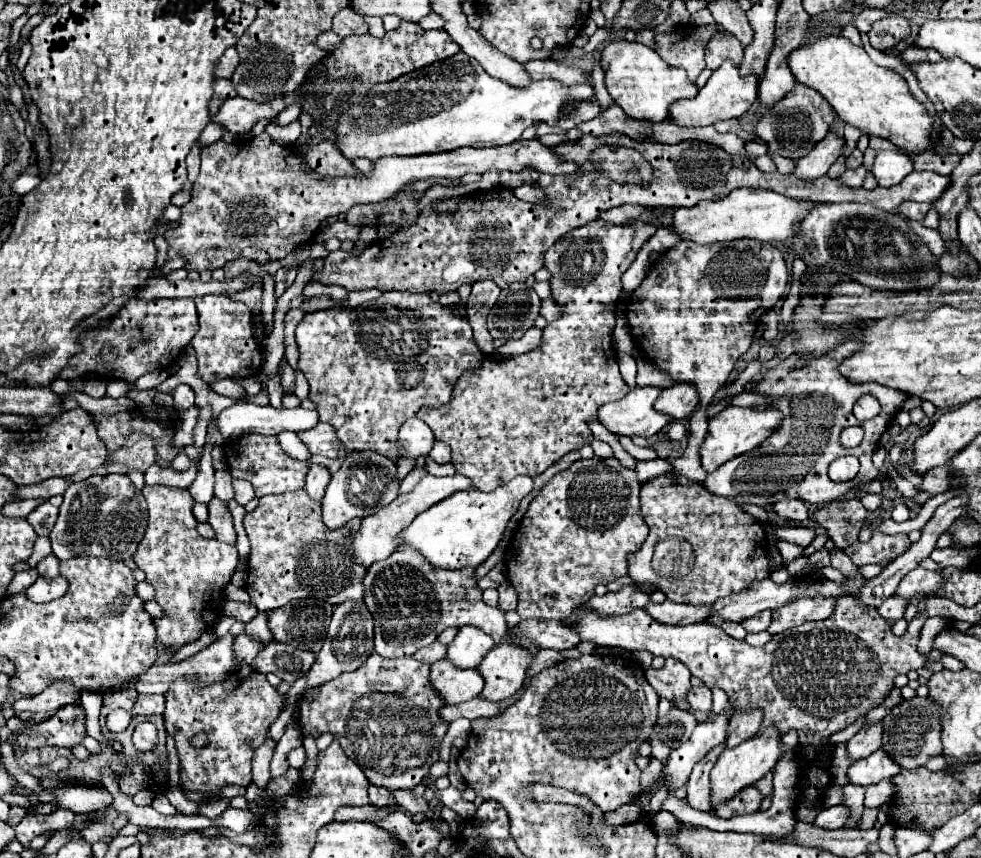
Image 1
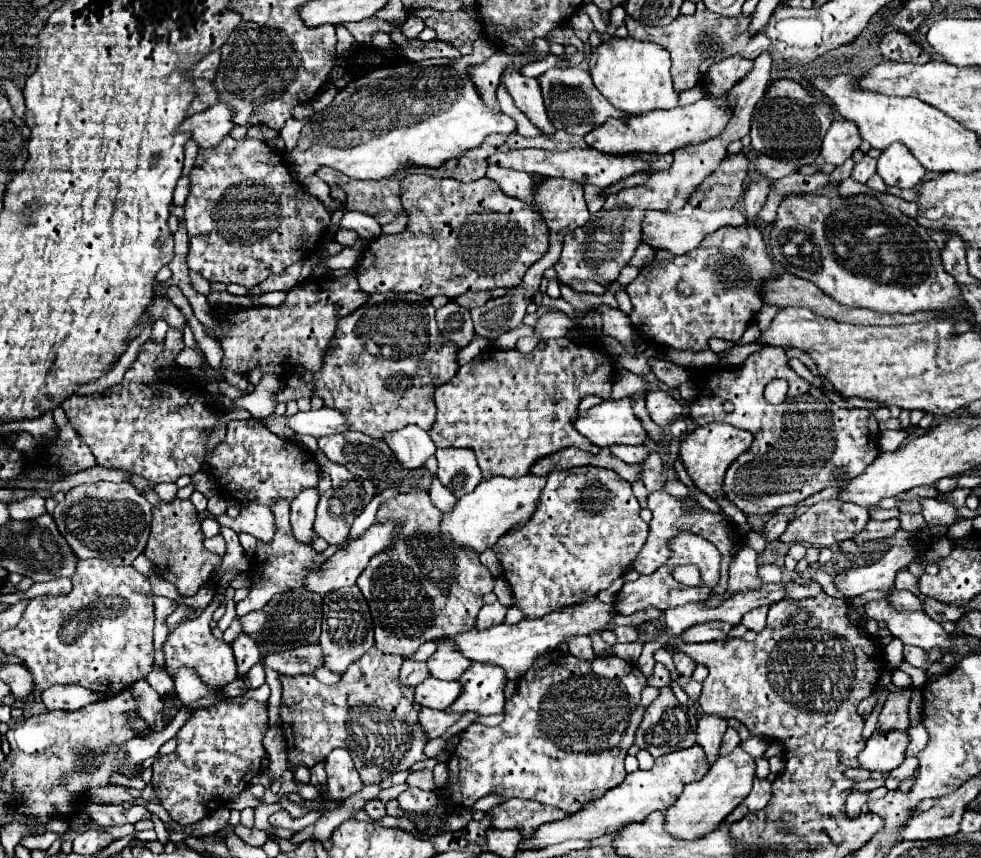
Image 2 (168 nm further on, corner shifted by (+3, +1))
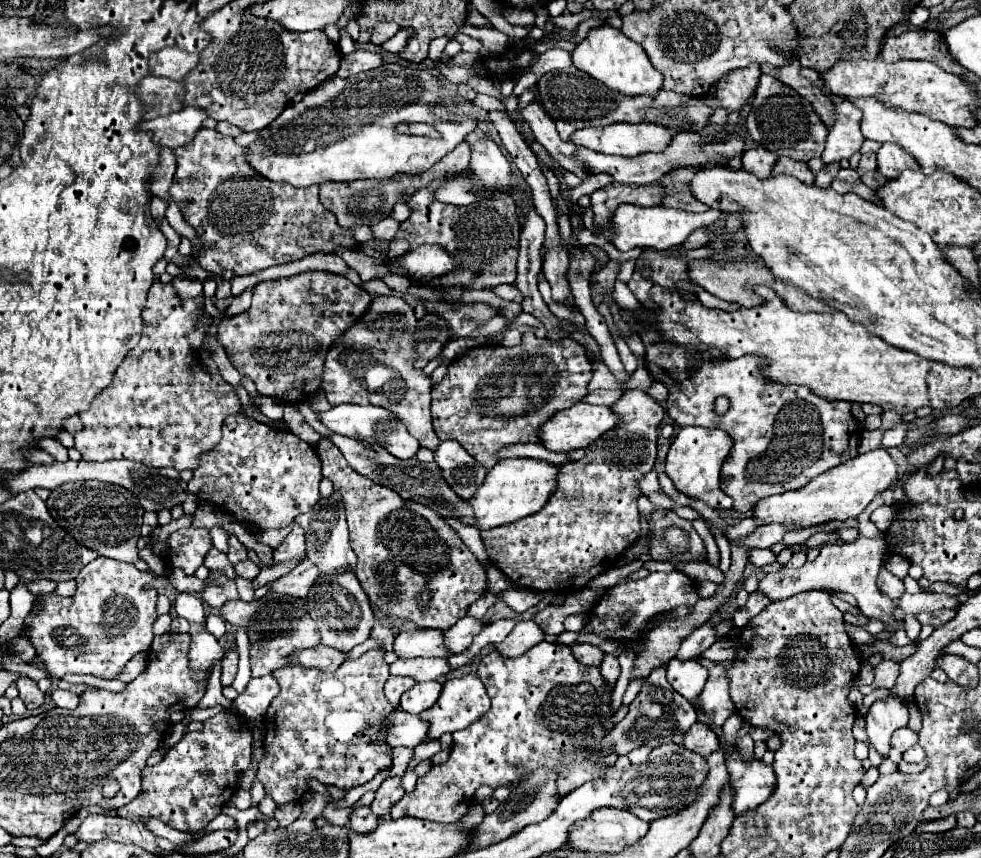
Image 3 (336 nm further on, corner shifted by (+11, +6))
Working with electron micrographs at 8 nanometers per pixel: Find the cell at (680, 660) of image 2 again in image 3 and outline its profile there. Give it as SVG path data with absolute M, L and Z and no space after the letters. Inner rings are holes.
M704 623L700 629L696 629L688 639L682 641L680 651L678 651L678 659L680 661L688 661L694 659L696 655L702 655L710 645L714 645L718 639L716 631L714 631L714 623Z

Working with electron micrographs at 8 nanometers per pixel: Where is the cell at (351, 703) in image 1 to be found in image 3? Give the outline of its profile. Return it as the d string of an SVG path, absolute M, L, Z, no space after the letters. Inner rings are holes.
M382 649L366 651L332 673L294 665L272 675L280 683L280 695L266 711L264 755L256 777L276 805L300 803L304 793L308 793L310 779L352 789L368 783L378 771L392 765L392 749L380 733L384 717L394 711L382 691L388 679Z

